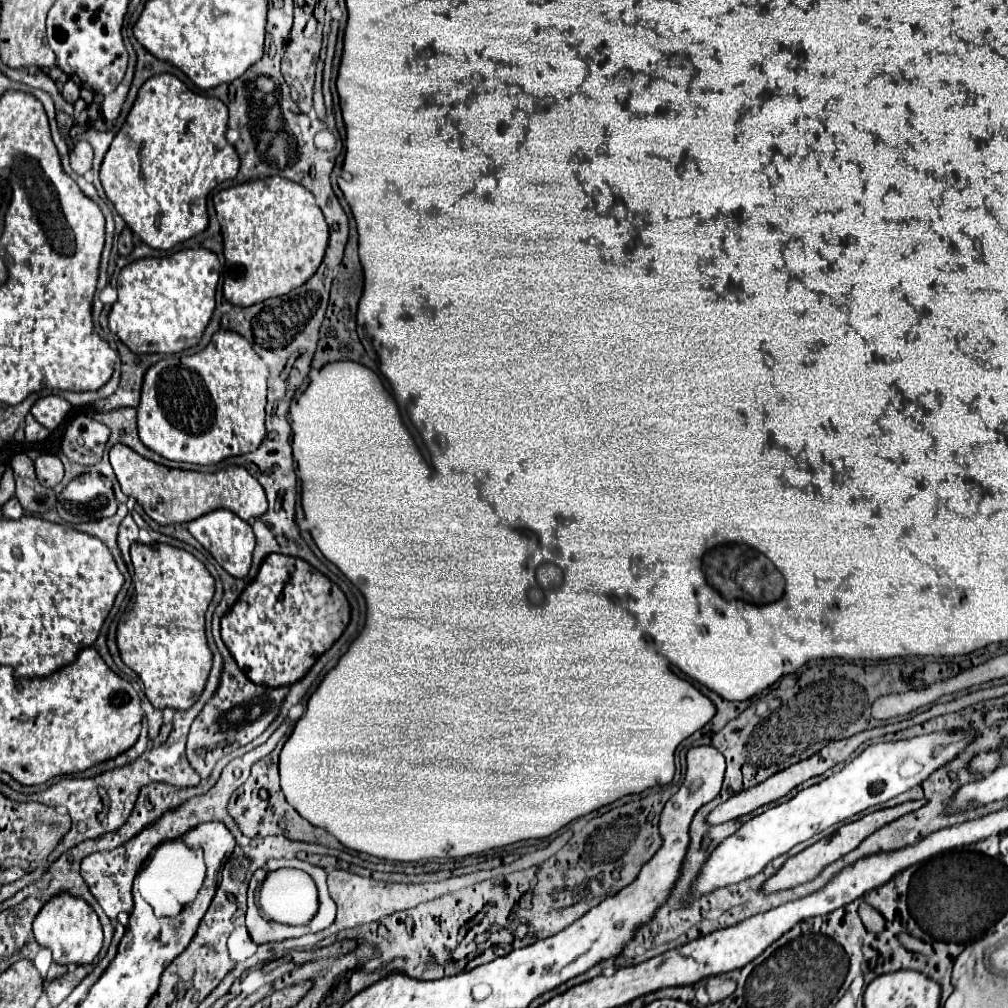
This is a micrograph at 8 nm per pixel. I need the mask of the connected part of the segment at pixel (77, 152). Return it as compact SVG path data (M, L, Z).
M77 142L73 152L71 152L71 168L77 174L85 174L87 170L91 170L91 162L93 162L93 148L87 142Z

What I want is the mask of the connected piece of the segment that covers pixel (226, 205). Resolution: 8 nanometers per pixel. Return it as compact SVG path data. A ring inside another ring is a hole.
M281 176L243 182L239 186L217 192L213 196L213 204L219 216L223 246L225 246L225 260L227 260L225 274L223 274L225 276L223 294L231 304L251 306L267 298L283 296L303 286L317 272L327 250L329 226L323 218L321 208L317 206L315 196L311 196L311 192L307 192L301 184Z

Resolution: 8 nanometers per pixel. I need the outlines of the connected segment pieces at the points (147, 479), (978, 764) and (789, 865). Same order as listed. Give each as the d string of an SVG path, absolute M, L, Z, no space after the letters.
M115 444L109 450L109 460L119 480L121 492L135 498L143 506L145 514L157 524L183 524L217 508L231 510L243 520L259 518L263 512L267 512L267 496L263 486L241 466L227 466L219 472L189 472L177 468L169 470L167 466L139 456L125 444Z
M983 752L977 758L973 758L971 770L981 772L985 776L985 774L991 774L999 764L1001 764L1001 758L995 752Z
M911 800L911 802L903 802L903 804L897 804L897 806L893 806L893 808L883 808L883 810L871 812L871 814L863 816L861 820L855 820L855 822L849 822L849 824L841 826L833 836L829 836L829 838L821 838L821 840L815 842L813 846L801 850L797 856L791 856L791 858L783 864L783 868L763 884L763 892L765 892L765 894L771 894L771 892L777 892L777 890L795 888L795 886L799 886L799 884L805 884L805 882L813 880L825 866L833 864L833 862L839 860L841 856L845 856L847 852L851 852L853 848L857 848L857 846L859 846L867 836L871 836L875 830L879 830L881 826L889 824L889 822L893 822L893 820L897 820L897 818L901 818L901 816L907 814L907 812L919 810L919 808L925 806L925 804L927 804L927 800Z

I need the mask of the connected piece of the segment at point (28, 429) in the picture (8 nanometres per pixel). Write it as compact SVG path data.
M31 414L25 420L25 442L35 444L35 442L43 442L49 436L49 430L43 428Z

